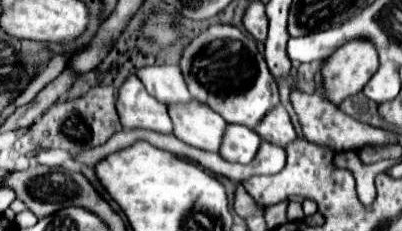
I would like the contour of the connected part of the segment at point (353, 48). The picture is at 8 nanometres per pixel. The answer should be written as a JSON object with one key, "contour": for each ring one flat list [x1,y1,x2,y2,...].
{"contour":[[350,40,338,48,320,68,326,98,340,106,348,96,358,94,378,68,376,48,366,40]]}

